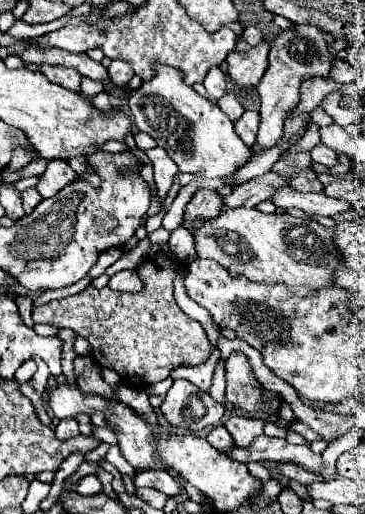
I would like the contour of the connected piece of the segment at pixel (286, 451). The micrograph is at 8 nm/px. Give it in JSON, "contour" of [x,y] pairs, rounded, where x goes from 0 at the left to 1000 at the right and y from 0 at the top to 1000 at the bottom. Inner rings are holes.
{"contour":[[[715,846],[704,850],[682,870],[633,870],[616,877],[627,893],[644,897],[748,897],[748,901],[808,901],[825,905],[847,916],[879,920],[885,916],[885,897],[879,885],[863,885],[841,866],[797,866],[781,854],[764,850],[732,850]]]}

